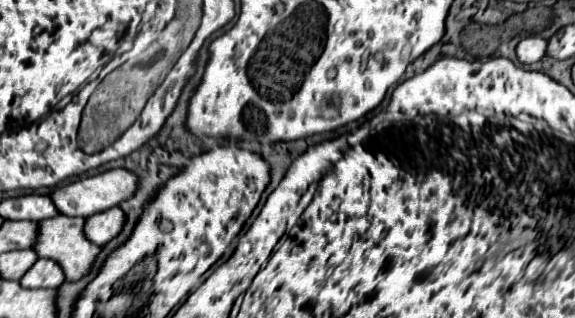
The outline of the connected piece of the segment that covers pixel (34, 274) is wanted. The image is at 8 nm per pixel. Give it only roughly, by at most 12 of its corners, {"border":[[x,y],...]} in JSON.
{"border":[[38,258],[22,276],[24,288],[60,288],[64,270]]}

